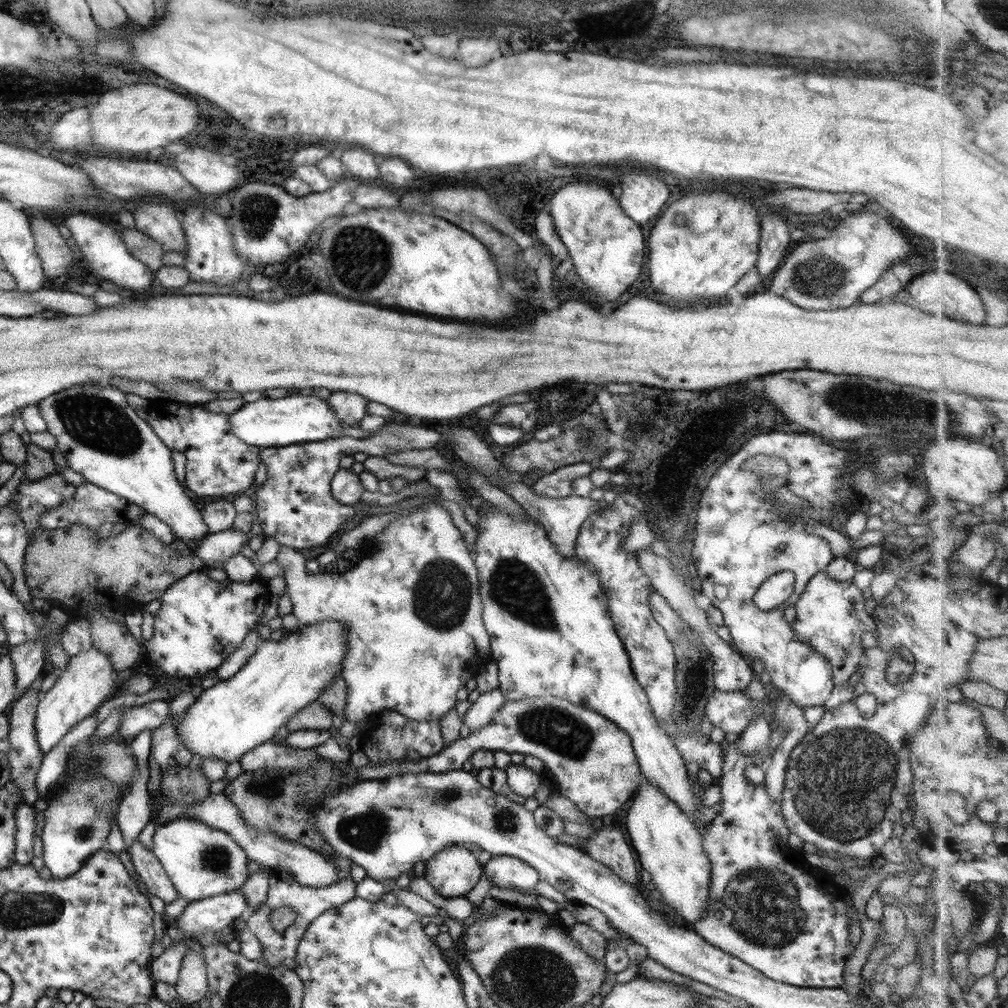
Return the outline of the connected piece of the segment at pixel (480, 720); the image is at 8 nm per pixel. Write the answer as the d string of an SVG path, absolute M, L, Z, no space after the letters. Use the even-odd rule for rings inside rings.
M499 688L483 693L471 704L466 715L462 717L468 733L475 733L491 722L493 713L506 703L506 697Z

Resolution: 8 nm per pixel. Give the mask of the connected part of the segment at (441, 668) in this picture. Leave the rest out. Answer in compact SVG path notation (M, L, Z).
M424 504L409 509L407 513L402 514L397 519L391 521L383 531L379 532L369 540L369 548L363 551L362 556L356 563L354 570L346 569L346 572L325 573L320 568L319 573L306 573L307 558L298 551L297 548L281 546L275 560L284 568L284 580L287 584L287 592L292 605L294 605L292 615L299 621L301 626L308 624L317 624L324 620L335 620L341 624L347 624L347 644L345 660L341 672L342 679L346 681L346 708L345 720L353 722L360 729L368 716L379 717L384 710L393 710L404 715L409 720L423 722L424 720L441 720L456 705L456 692L466 686L470 678L476 678L481 667L492 660L490 636L486 633L485 625L482 621L483 607L481 595L479 594L479 574L475 566L473 555L466 547L466 542L462 537L460 530L456 528L452 515L440 504Z

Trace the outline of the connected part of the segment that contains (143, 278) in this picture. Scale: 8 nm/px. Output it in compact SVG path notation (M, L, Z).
M66 214L66 226L72 232L72 238L76 240L78 248L82 250L84 258L88 260L88 266L92 268L92 272L106 280L112 282L115 286L119 286L124 293L136 296L150 296L149 288L152 288L155 273L151 271L146 264L134 258L126 249L126 245L122 240L121 234L118 234L112 226L104 224L102 220L98 220L98 216L93 217L89 214Z

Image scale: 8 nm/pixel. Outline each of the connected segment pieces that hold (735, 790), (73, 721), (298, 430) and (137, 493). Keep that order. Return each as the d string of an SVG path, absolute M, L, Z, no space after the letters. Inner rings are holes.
M739 736L737 740L728 743L725 749L724 764L722 764L722 776L719 779L719 787L721 788L722 810L713 819L712 823L708 825L706 835L702 837L703 848L711 862L711 896L708 897L708 913L704 917L698 917L696 923L692 924L694 932L699 934L706 942L712 946L723 950L726 954L731 954L734 958L739 958L742 962L752 966L752 968L760 971L765 977L768 977L776 982L788 983L792 986L808 987L810 989L842 989L845 987L843 970L846 966L848 956L854 952L855 947L850 945L850 912L852 909L844 902L844 896L848 893L845 887L840 887L835 882L832 874L823 871L819 867L815 867L808 863L804 854L797 849L793 849L788 845L788 835L791 833L790 829L786 827L786 821L782 816L781 806L772 801L772 797L766 791L766 785L759 786L751 783L744 776L746 766L750 766L751 760L749 756L742 754L742 750L738 748Z
M92 647L77 656L69 657L68 667L59 672L58 681L36 708L36 739L44 755L48 754L80 721L96 714L102 703L110 697L117 680L117 672L109 657Z
M288 394L287 397L271 399L264 395L248 397L244 406L228 415L230 431L250 446L261 448L284 447L308 442L324 441L338 435L344 423L336 417L327 399L308 394Z
M94 384L74 385L48 396L43 401L38 401L36 405L48 424L47 431L56 438L57 448L66 458L68 466L74 472L82 474L86 483L117 494L129 500L131 505L138 505L146 512L154 514L170 526L176 539L186 543L200 544L204 537L210 534L207 524L204 524L196 498L180 485L174 474L172 451L161 442L158 435L154 433L154 429L144 419L138 417L136 411L128 405L126 393L111 385L103 387Z

